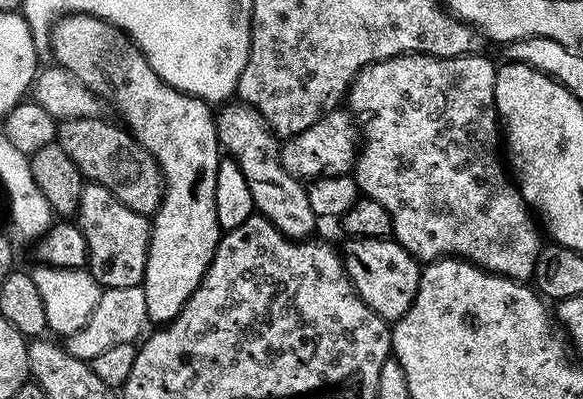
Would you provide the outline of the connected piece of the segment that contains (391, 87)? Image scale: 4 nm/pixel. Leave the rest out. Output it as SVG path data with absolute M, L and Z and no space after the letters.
M476 53L464 54L458 58L432 58L429 54L400 54L397 58L388 58L382 62L373 62L370 66L364 66L349 85L347 95L348 109L358 119L366 118L365 130L363 126L363 145L360 147L355 163L357 188L364 197L379 200L379 204L383 204L383 208L389 210L393 218L392 237L403 248L407 248L407 252L411 252L411 256L418 262L428 264L436 258L450 256L464 258L467 262L482 266L484 270L490 270L492 274L502 274L504 278L511 278L515 282L525 284L536 275L537 264L541 261L543 234L503 161L503 150L499 145L503 134L499 129L495 104L495 80L498 67L492 66L487 59L481 57L485 56Z

